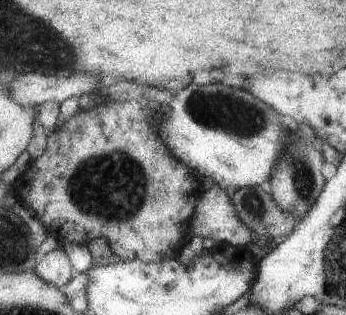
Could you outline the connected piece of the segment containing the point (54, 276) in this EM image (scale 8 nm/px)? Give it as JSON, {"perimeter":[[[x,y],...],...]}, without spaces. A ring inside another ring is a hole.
{"perimeter":[[[57,247],[56,250],[51,250],[41,257],[35,273],[45,281],[63,289],[74,278],[76,272],[71,265],[69,255],[62,247]]]}

